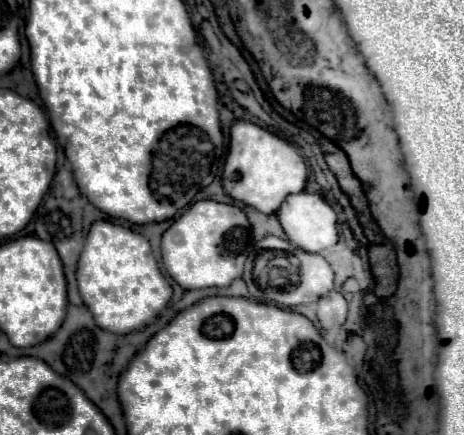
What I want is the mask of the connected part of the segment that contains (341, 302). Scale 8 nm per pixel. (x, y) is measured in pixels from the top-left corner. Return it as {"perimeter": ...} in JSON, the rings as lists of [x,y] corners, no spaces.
{"perimeter":[[[336,290],[322,296],[322,300],[318,300],[318,304],[316,304],[316,316],[324,330],[328,330],[336,324],[344,324],[346,314],[348,314],[348,304],[346,304],[344,296]]]}

